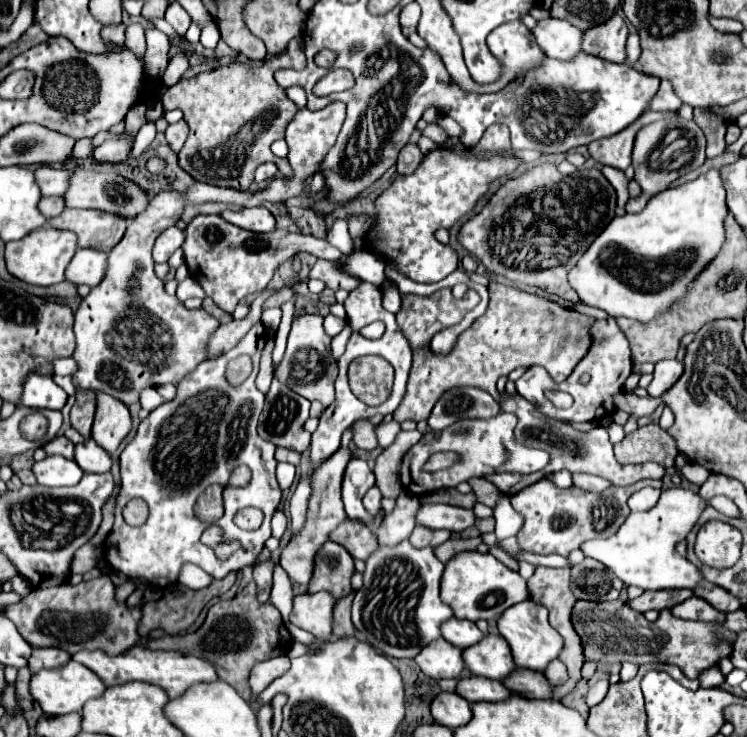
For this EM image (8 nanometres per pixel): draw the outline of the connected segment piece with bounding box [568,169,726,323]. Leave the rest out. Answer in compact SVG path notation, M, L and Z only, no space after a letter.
M718 169L700 175L682 187L660 191L648 201L640 213L626 213L614 217L580 257L578 265L568 273L568 283L578 293L580 301L606 311L610 317L630 317L638 321L652 321L658 313L664 313L672 303L676 303L686 287L696 279L696 275L718 255L724 243L724 217L726 217L726 193Z

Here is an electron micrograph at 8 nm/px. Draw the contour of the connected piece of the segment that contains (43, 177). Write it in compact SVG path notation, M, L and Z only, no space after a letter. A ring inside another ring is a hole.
M42 165L34 171L34 177L36 177L36 185L40 185L42 197L52 197L52 195L64 195L66 193L70 171Z

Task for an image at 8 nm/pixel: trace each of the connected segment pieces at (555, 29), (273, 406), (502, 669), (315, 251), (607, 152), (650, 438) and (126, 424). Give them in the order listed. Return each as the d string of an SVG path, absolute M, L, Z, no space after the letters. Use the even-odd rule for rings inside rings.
M540 19L532 29L532 35L536 39L536 45L540 45L548 57L572 59L580 51L582 31L564 19Z
M274 379L272 387L266 395L264 411L258 421L258 435L278 447L286 447L286 449L294 449L298 453L304 453L310 447L310 433L304 429L304 423L308 419L308 411L310 411L308 399L296 395L292 389L288 389L286 385L282 385L280 381Z
M490 633L464 651L464 663L474 675L496 681L506 679L516 667L508 643L500 635Z
M220 215L194 217L186 227L186 241L182 249L190 277L196 279L202 285L204 293L226 313L232 313L238 301L242 301L246 295L264 291L272 279L272 273L296 253L308 251L320 259L338 259L342 255L324 239L290 233L286 229L252 233L224 221Z
M644 111L632 125L628 125L628 129L624 129L622 133L616 133L614 137L606 137L600 141L592 141L588 145L590 157L594 161L598 161L600 165L610 165L616 169L626 169L630 165L630 155L632 155L632 147L634 147L634 137L638 133L638 129L642 129L644 125L664 119L664 117L672 117L672 113L656 113L656 111Z
M650 423L646 427L638 427L634 433L626 435L620 443L616 443L614 454L622 465L654 461L668 469L674 467L678 449L676 441L672 441L672 437L668 437L668 433L660 429L660 425Z
M96 391L96 417L92 425L92 439L108 453L114 453L122 439L128 435L130 427L132 421L128 407L122 401L102 391Z

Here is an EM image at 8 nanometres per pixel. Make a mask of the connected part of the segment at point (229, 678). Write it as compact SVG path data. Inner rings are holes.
M250 583L244 587L234 599L230 601L218 601L210 607L208 619L204 625L188 635L176 635L176 637L162 637L158 641L148 643L146 647L150 649L164 649L164 651L178 651L184 655L194 655L200 659L206 659L214 665L218 677L226 683L230 683L240 697L246 701L252 699L250 685L248 685L248 675L254 667L254 663L286 655L292 645L292 637L286 631L282 617L276 607L272 605L262 605L256 599L256 585Z

